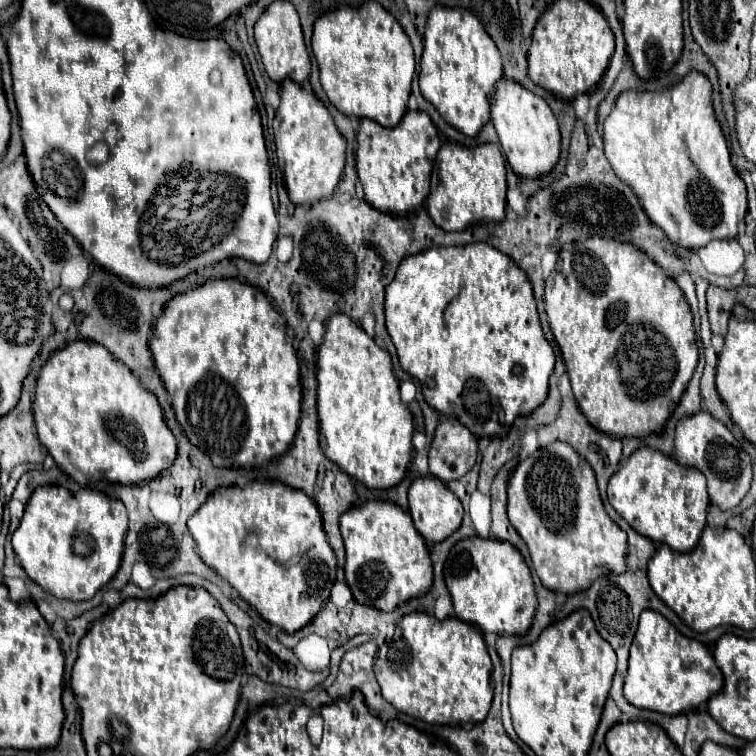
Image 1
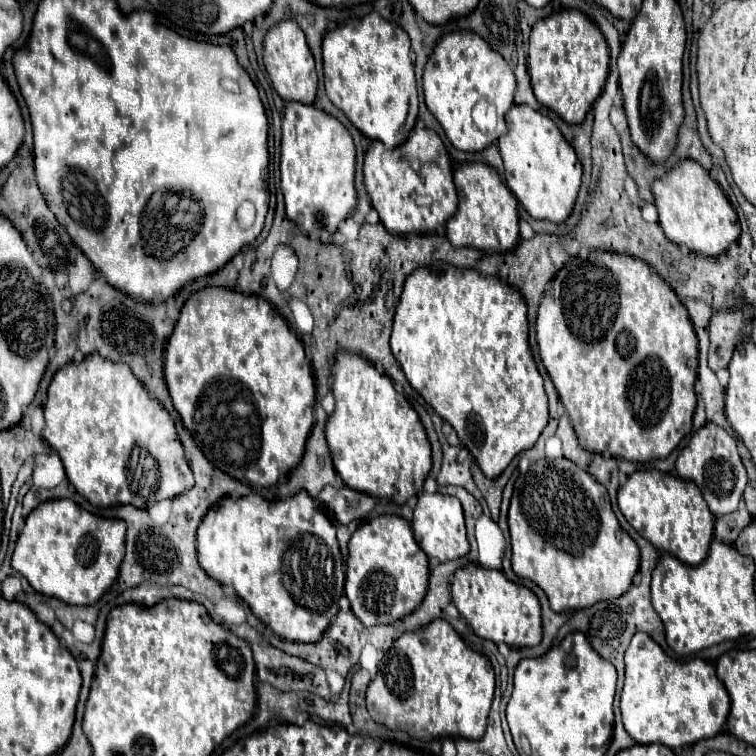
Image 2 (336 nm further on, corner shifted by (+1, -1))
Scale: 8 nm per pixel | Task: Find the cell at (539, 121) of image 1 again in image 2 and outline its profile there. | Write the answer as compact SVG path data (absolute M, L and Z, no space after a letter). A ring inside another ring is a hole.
M513 105L505 115L507 133L499 137L505 181L535 219L561 223L569 217L581 185L581 163L557 125L529 105Z

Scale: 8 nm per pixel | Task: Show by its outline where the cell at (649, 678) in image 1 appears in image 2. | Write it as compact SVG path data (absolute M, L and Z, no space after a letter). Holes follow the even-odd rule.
M637 633L625 651L621 715L627 733L637 743L661 743L675 749L723 731L729 693L709 661L675 661L647 633Z

